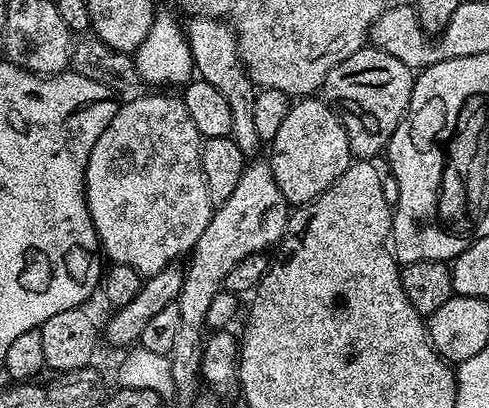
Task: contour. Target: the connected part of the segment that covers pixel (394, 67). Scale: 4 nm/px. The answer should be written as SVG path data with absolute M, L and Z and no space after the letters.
M370 45L361 48L353 57L345 57L325 77L321 95L343 122L349 137L352 156L375 157L393 137L397 125L407 113L416 76L397 57L378 51Z

